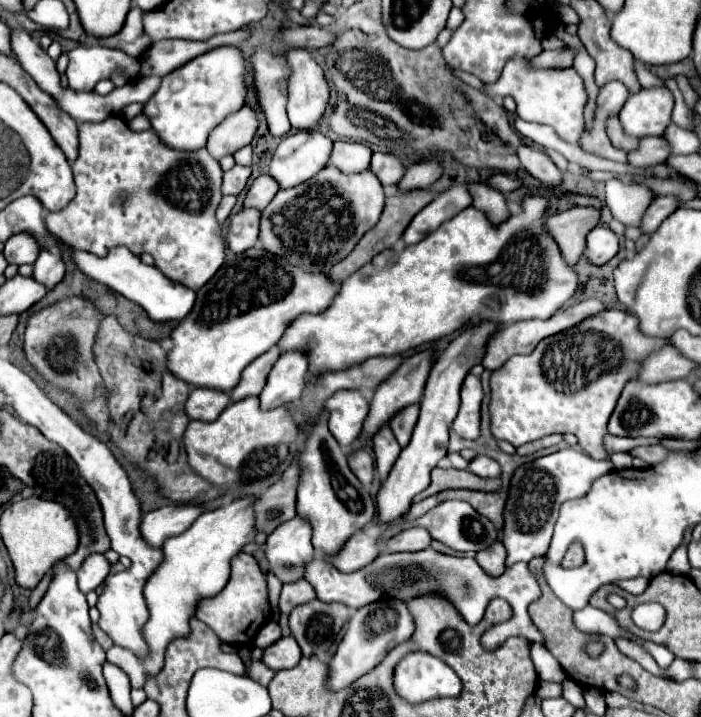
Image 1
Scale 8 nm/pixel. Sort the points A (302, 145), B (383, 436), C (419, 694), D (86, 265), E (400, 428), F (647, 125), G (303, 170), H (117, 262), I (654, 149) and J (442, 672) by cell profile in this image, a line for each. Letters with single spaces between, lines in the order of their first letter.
A G
B
C J
D H
E
F
I

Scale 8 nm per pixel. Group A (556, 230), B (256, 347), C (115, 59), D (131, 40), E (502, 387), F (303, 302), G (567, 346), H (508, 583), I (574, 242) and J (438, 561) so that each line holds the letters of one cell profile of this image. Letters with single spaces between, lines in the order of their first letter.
A I
B F
C
D
E G
H J

